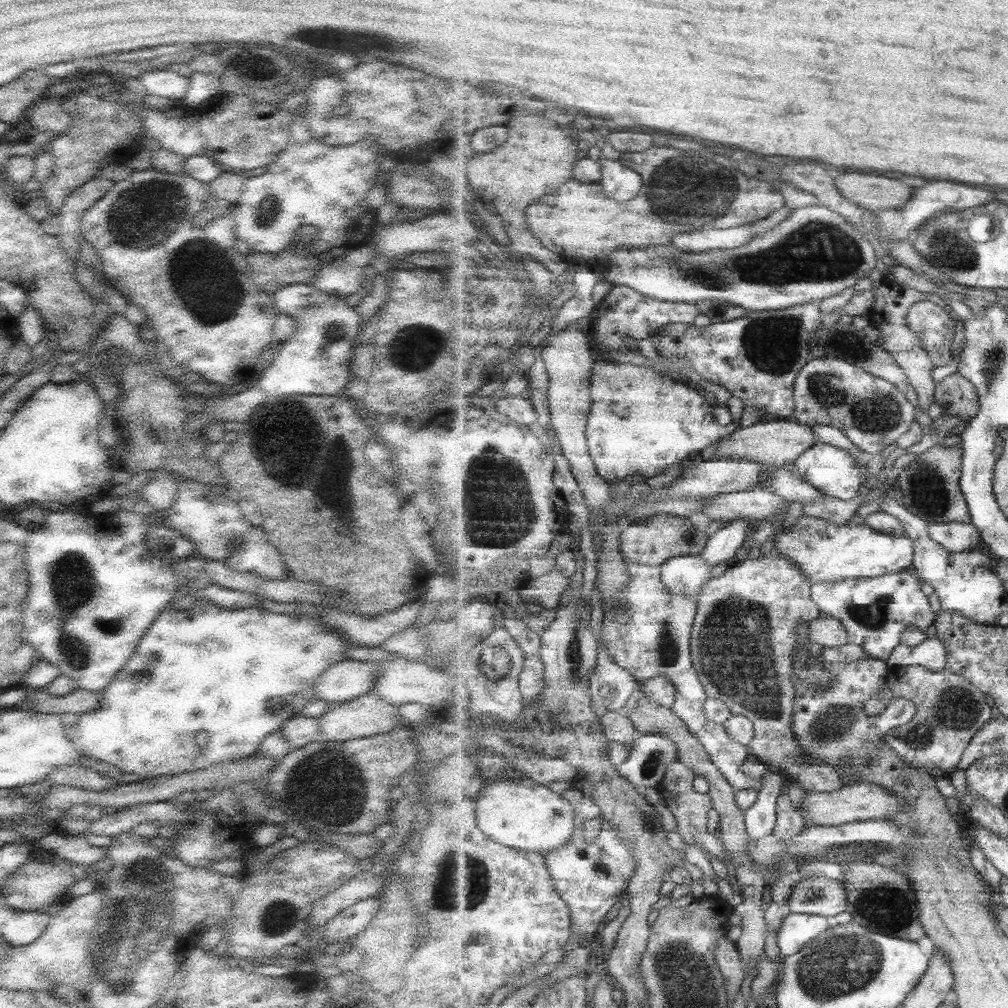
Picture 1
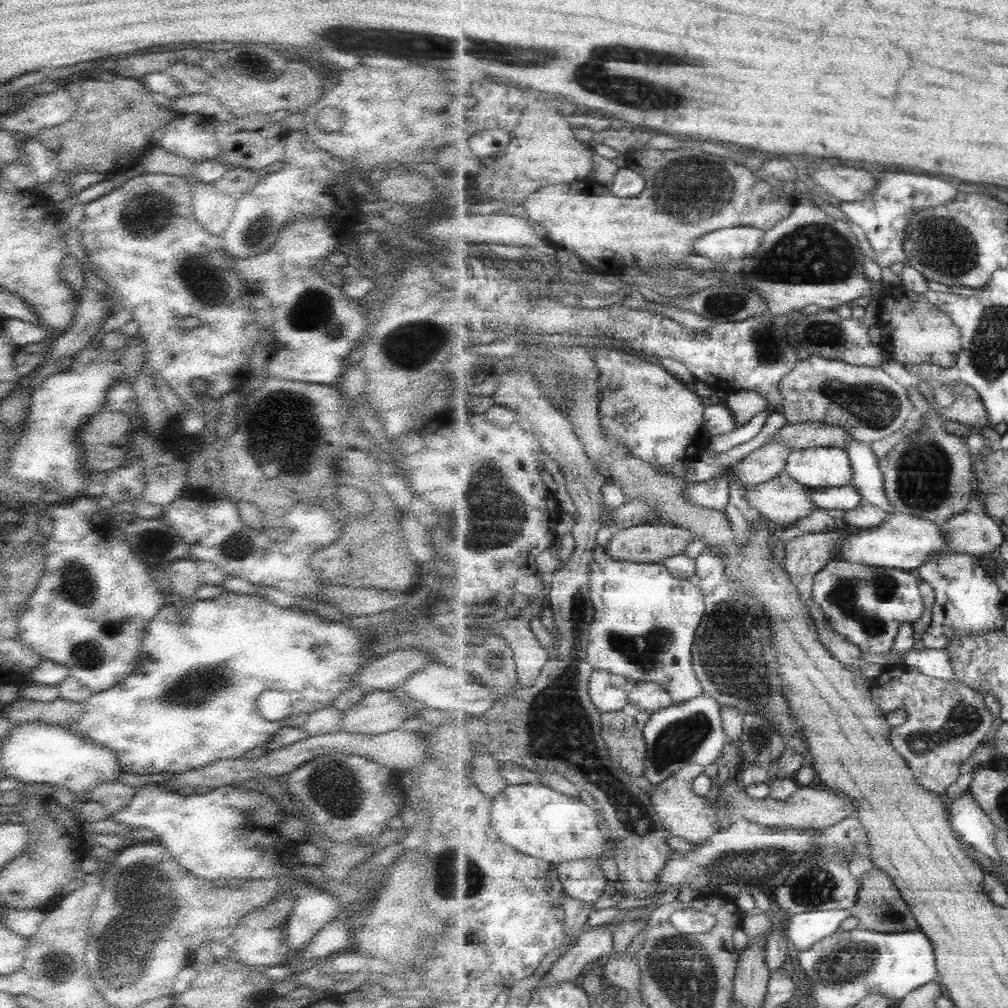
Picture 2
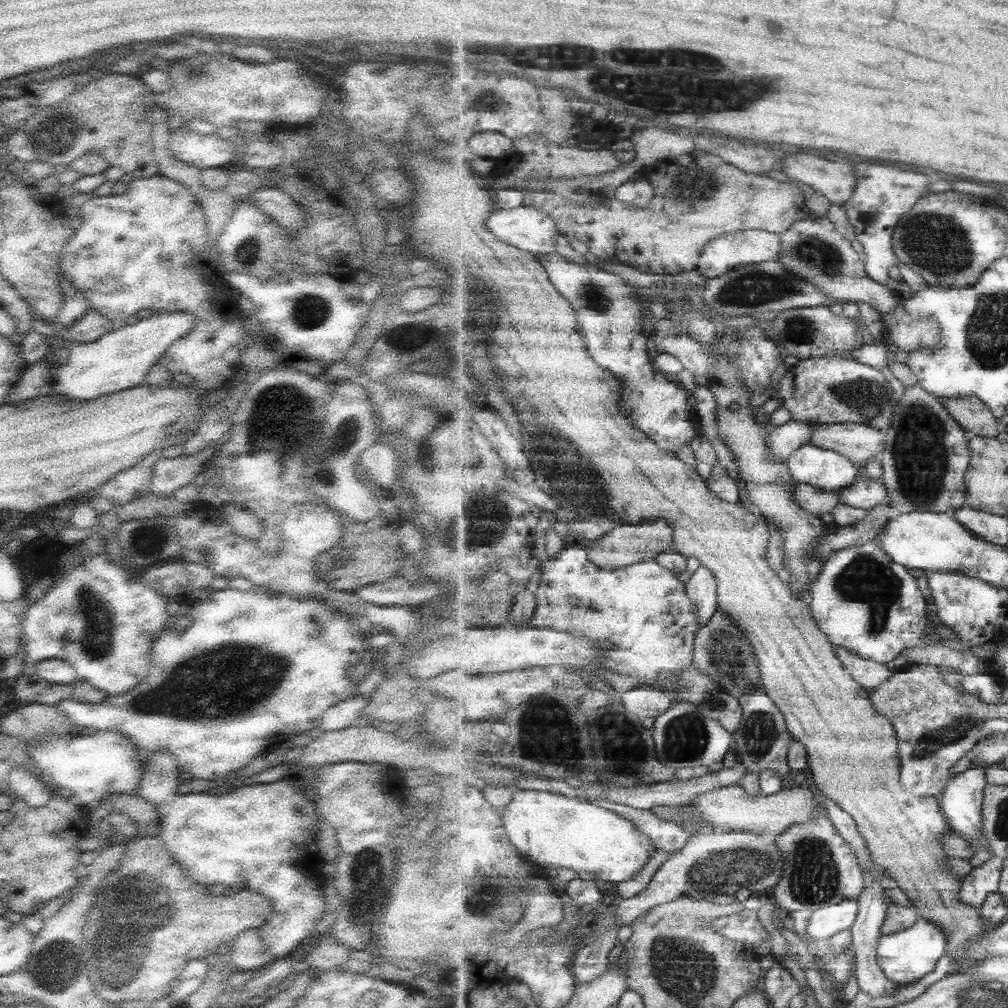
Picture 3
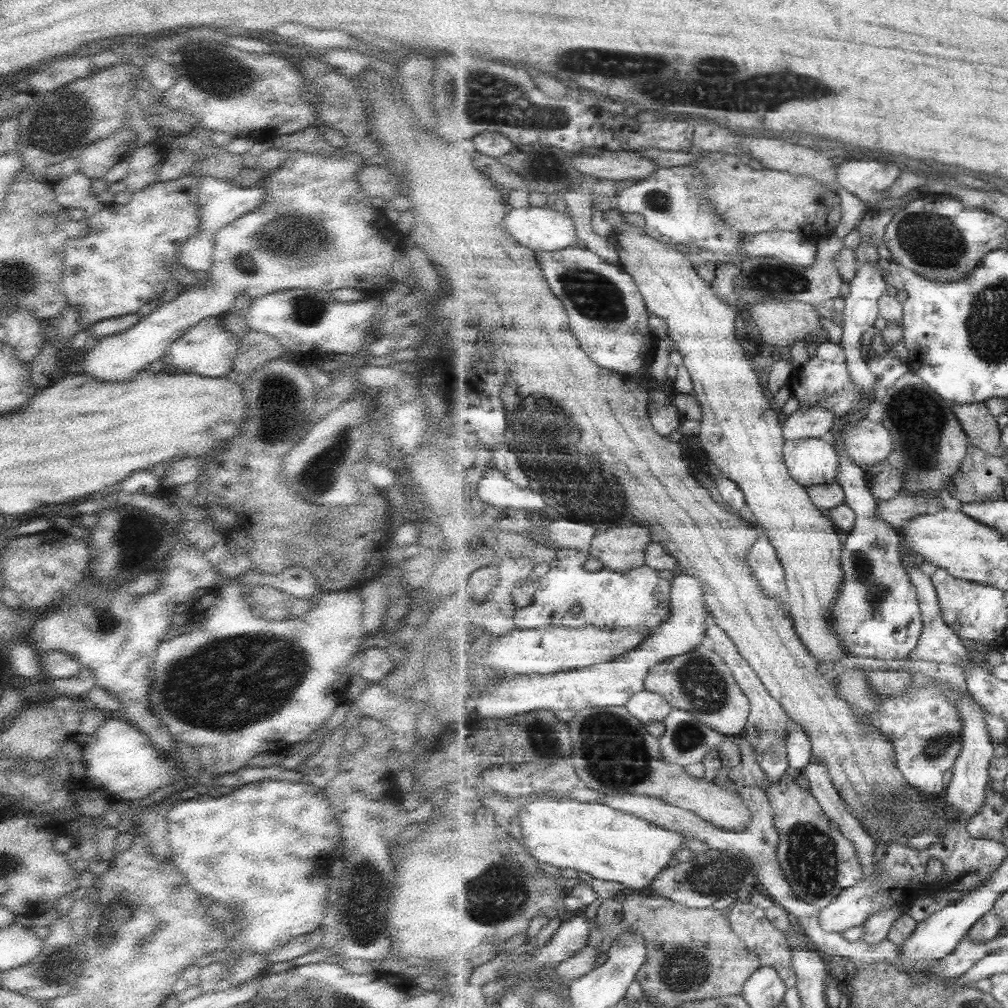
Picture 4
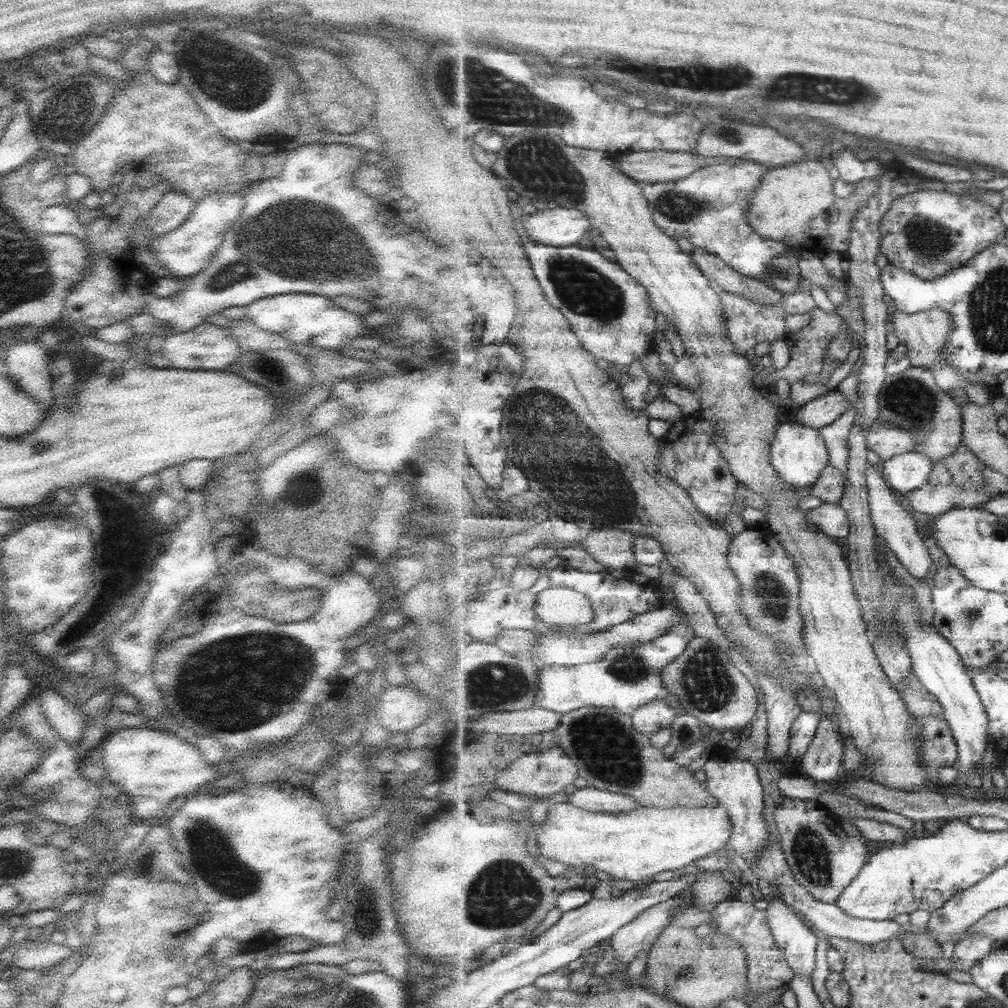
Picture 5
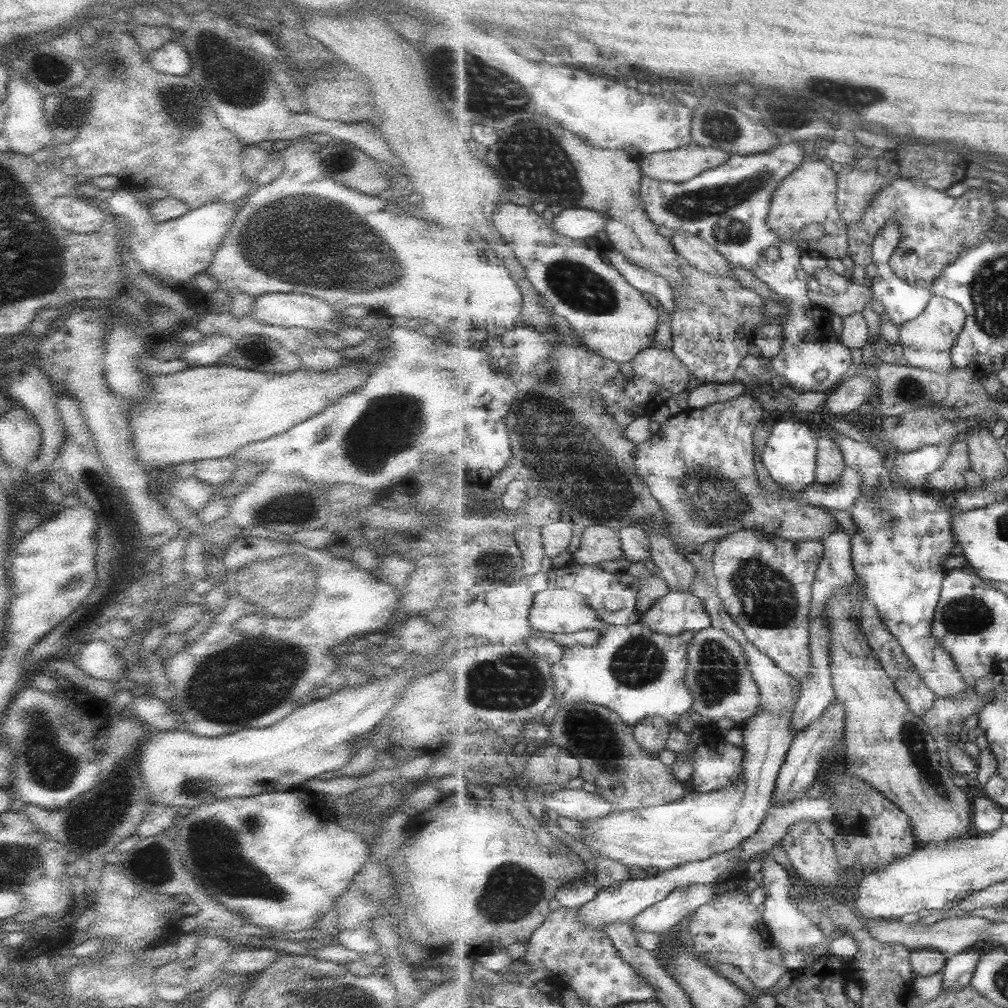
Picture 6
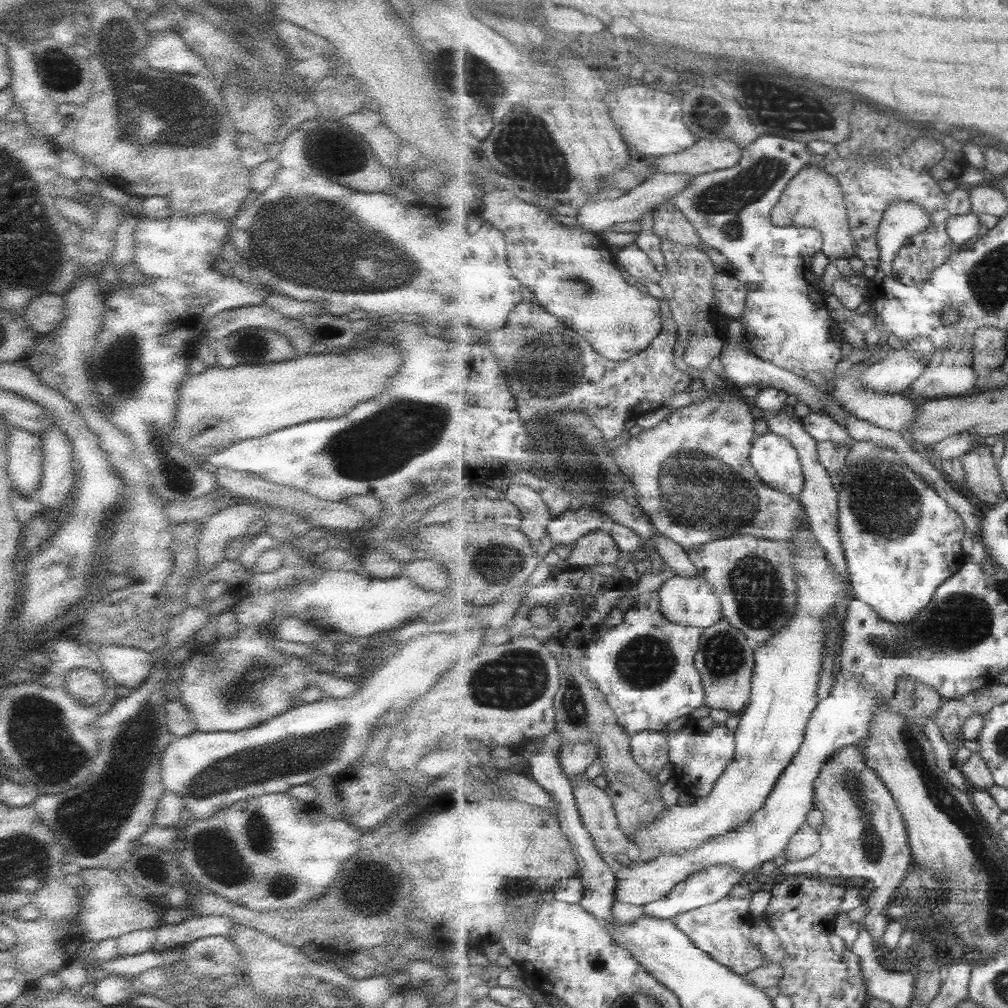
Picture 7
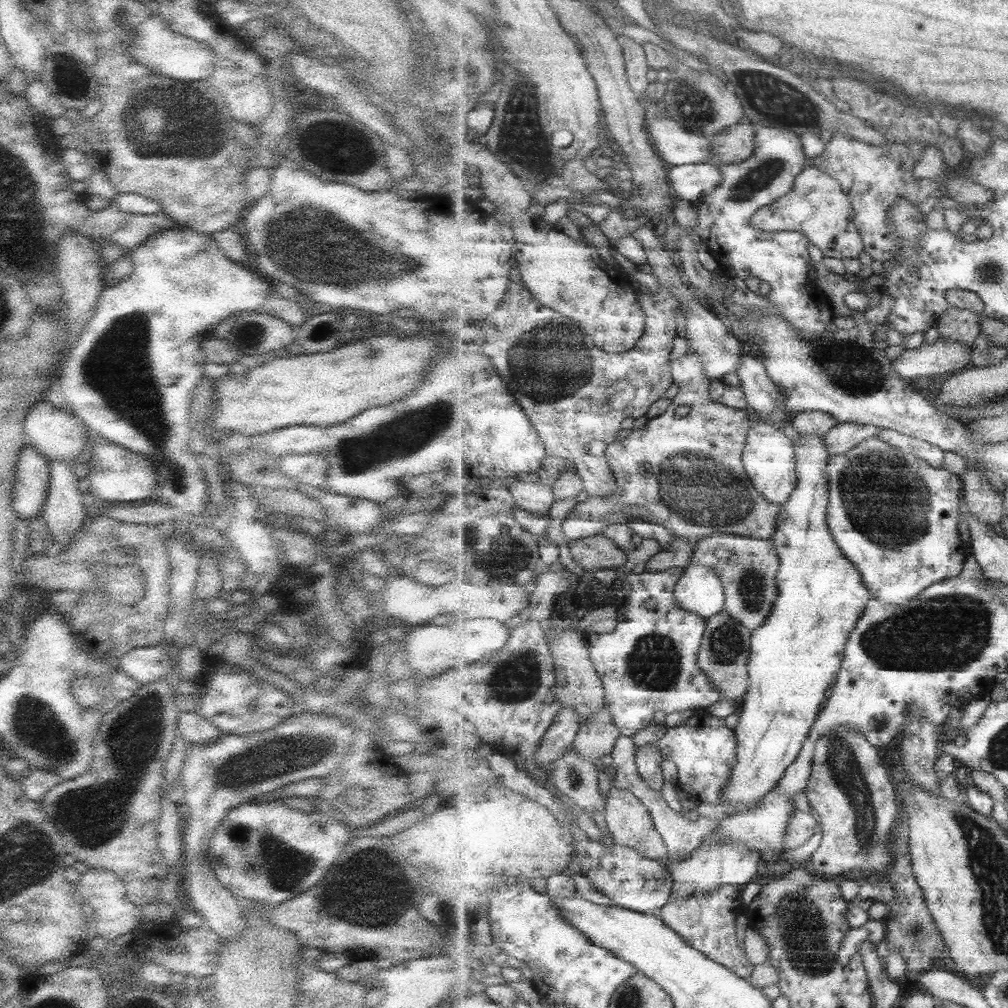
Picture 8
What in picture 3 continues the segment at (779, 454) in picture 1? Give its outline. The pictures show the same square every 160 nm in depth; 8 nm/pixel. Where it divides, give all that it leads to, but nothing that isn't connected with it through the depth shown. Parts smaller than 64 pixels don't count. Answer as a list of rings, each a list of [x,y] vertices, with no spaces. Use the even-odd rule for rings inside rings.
[[[857,423],[816,425],[809,443],[825,450],[835,450],[852,459],[858,467],[869,460],[882,459],[887,435],[872,426]]]

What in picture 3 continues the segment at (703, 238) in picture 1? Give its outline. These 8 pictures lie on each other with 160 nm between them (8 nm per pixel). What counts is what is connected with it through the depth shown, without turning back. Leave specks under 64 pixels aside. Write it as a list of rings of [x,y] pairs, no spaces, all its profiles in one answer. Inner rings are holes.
[[[740,230],[733,234],[724,234],[719,238],[714,238],[705,247],[703,255],[700,256],[696,271],[705,279],[721,277],[735,267],[745,266],[766,261],[779,260],[780,250],[782,248],[781,235],[760,230]]]

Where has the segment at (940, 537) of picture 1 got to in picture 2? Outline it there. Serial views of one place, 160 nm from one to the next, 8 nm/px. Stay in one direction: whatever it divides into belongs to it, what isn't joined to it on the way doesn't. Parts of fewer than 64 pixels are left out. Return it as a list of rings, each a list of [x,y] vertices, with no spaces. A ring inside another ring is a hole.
[[[967,511],[941,525],[947,549],[957,554],[979,555],[999,550],[1007,541],[996,519],[985,513]]]

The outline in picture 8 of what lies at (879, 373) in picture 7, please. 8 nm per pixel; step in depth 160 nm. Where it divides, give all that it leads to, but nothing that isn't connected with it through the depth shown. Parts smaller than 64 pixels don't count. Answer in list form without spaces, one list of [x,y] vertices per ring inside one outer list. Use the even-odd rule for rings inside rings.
[[[937,340],[933,343],[923,343],[914,349],[905,349],[896,357],[893,370],[898,377],[911,383],[917,383],[919,378],[947,377],[955,370],[963,370],[971,364],[973,350],[959,342]]]

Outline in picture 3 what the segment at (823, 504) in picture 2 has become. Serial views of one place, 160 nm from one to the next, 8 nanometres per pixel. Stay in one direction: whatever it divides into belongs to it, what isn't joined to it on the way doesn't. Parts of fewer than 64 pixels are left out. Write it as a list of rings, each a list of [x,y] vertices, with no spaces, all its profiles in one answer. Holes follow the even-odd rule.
[[[863,475],[851,485],[839,491],[840,503],[853,505],[857,508],[869,510],[877,505],[887,503],[888,490],[886,484],[879,479],[868,479]]]

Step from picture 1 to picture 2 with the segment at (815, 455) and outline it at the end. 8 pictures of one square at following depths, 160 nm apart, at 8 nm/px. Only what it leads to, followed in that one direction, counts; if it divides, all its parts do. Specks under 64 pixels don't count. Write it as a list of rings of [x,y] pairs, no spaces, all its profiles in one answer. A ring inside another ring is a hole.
[[[819,447],[794,450],[784,472],[808,488],[828,489],[852,484],[852,459],[845,449]]]

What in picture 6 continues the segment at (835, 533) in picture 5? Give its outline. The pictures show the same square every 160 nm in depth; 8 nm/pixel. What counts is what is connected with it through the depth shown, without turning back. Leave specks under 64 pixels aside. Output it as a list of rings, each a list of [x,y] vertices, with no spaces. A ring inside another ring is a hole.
[[[752,391],[733,403],[719,402],[703,409],[671,416],[662,422],[661,428],[636,450],[636,473],[644,479],[652,490],[653,498],[667,514],[668,530],[683,547],[701,545],[711,540],[723,540],[725,537],[742,530],[763,531],[777,534],[781,539],[793,541],[815,540],[822,542],[840,525],[833,514],[815,505],[803,504],[795,499],[770,495],[759,486],[759,476],[755,470],[755,438],[753,432],[763,420],[766,400],[753,396]]]

